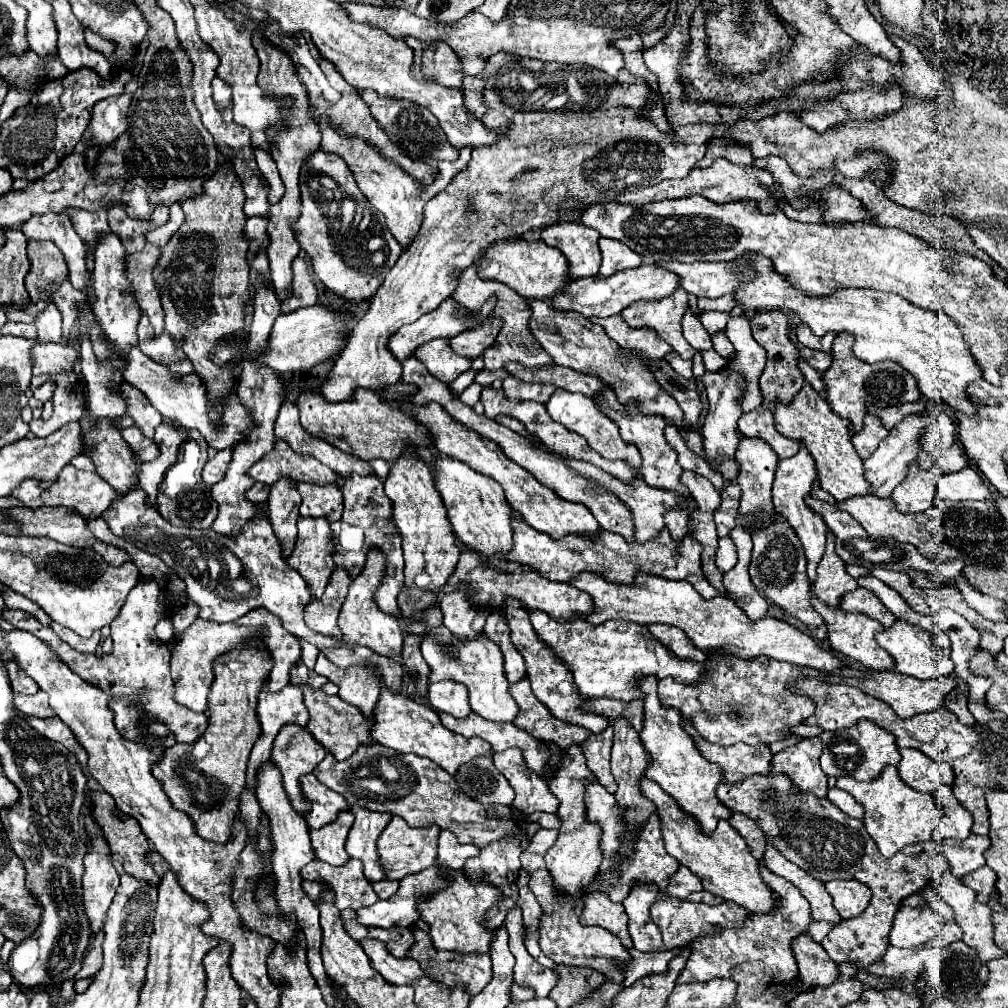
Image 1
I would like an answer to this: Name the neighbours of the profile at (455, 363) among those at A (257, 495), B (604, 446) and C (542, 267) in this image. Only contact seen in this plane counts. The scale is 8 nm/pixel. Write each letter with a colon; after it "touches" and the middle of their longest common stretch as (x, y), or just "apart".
A: apart
B: apart
C: apart

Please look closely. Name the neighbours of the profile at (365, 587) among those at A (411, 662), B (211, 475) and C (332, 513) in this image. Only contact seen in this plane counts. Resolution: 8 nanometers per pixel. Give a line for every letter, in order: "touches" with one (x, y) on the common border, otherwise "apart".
A: touches (402, 644)
B: apart
C: apart

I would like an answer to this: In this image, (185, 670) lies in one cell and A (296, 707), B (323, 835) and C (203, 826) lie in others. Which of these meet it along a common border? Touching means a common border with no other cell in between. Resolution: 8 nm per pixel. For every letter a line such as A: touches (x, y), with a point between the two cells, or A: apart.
A: touches (275, 691)
B: apart
C: touches (270, 661)

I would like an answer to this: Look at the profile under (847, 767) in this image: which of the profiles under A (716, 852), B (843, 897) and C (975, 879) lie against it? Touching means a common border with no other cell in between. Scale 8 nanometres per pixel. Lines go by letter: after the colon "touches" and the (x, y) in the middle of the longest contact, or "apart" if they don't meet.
A: apart
B: apart
C: apart

